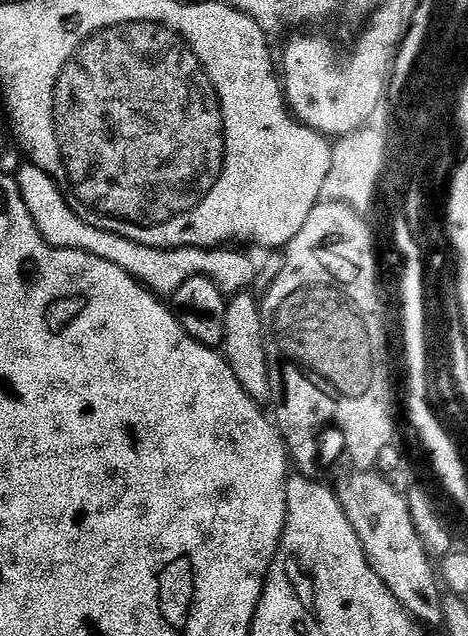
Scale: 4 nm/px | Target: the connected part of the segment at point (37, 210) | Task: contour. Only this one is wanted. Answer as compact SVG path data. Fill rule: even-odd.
M24 164L17 173L19 191L25 200L25 208L29 208L29 216L37 224L41 236L50 246L66 250L89 252L89 256L101 256L101 260L109 260L109 264L117 264L121 272L125 272L133 280L137 280L156 296L171 296L179 285L183 285L191 277L205 277L217 286L224 296L237 295L252 285L257 269L257 262L247 254L241 254L237 248L173 248L158 250L145 244L137 244L133 240L125 240L125 236L117 236L113 232L105 232L101 228L93 228L85 224L69 208L65 196L59 191L59 185L41 168Z

